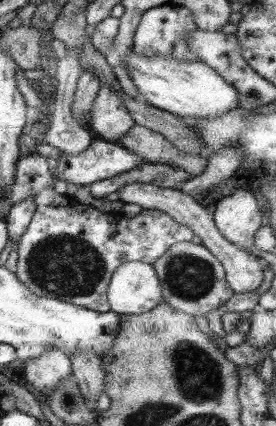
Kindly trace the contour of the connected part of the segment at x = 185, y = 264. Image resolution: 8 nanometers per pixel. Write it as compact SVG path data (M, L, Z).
M180 241L171 245L153 266L160 279L164 302L178 312L206 317L208 311L219 309L235 294L226 281L224 266L202 244Z

